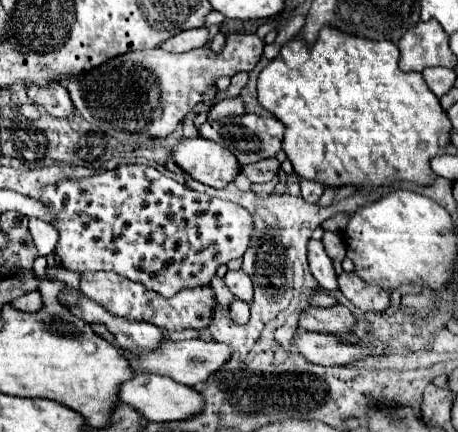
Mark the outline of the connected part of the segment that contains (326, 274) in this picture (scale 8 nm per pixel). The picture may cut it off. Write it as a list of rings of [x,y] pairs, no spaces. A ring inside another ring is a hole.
[[[309,240],[307,244],[307,258],[309,258],[309,268],[319,286],[327,290],[337,290],[337,274],[333,270],[331,258],[327,256],[323,242],[319,240]]]

